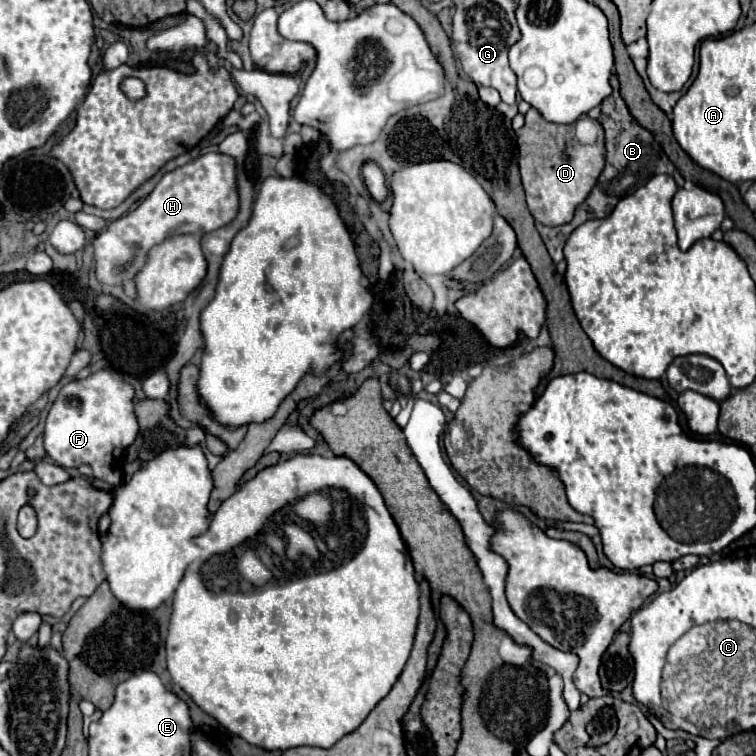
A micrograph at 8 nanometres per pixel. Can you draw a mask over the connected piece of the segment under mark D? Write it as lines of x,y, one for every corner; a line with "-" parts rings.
530,108
526,112
526,124
516,132
516,140
520,152
518,166
526,190
526,202
534,220
546,226
560,226
570,222
576,206
584,202
604,168
602,138
598,138
596,144
582,146
574,138
574,124
564,126
548,122
536,108

